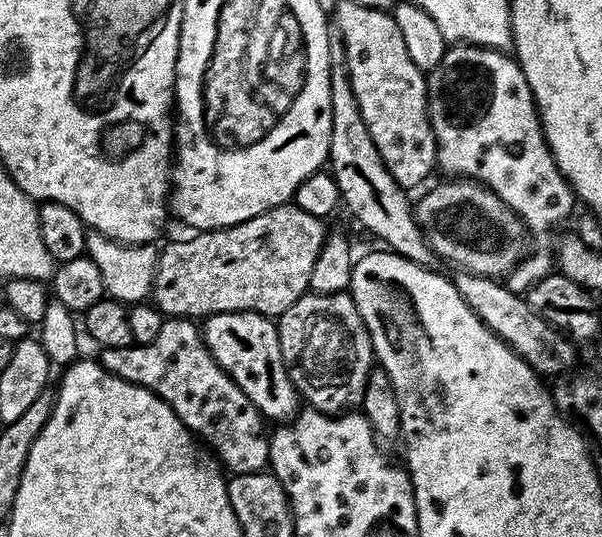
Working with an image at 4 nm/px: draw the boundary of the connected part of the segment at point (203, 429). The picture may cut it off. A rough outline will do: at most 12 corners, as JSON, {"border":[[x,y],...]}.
{"border":[[198,322],[101,349],[230,474],[269,464],[266,418],[215,363]]}

